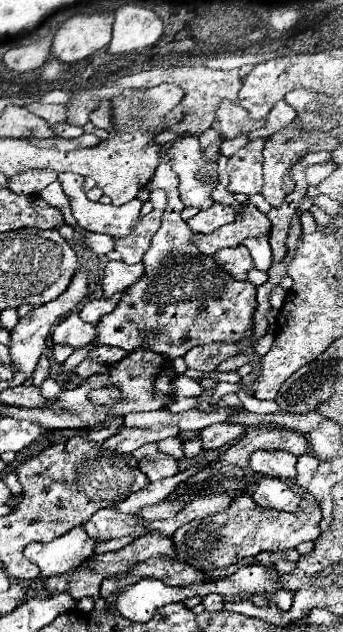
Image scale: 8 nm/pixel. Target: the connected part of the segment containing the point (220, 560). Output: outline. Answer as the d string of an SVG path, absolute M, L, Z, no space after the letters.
M242 493L232 499L232 503L220 511L212 513L204 519L190 521L178 527L172 535L176 555L182 563L192 565L194 569L226 569L234 565L238 559L248 555L258 555L262 551L286 551L294 549L304 541L316 541L320 537L320 505L308 503L308 515L304 509L296 513L284 513L276 509L262 509L254 505L252 497Z

